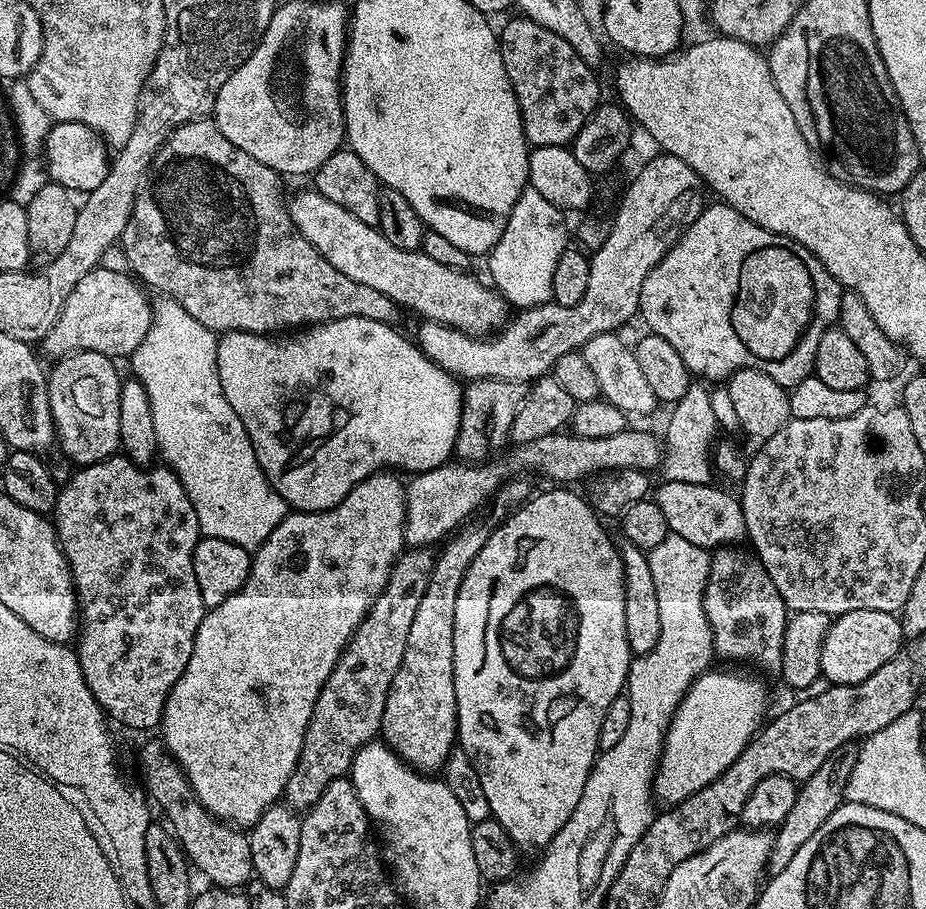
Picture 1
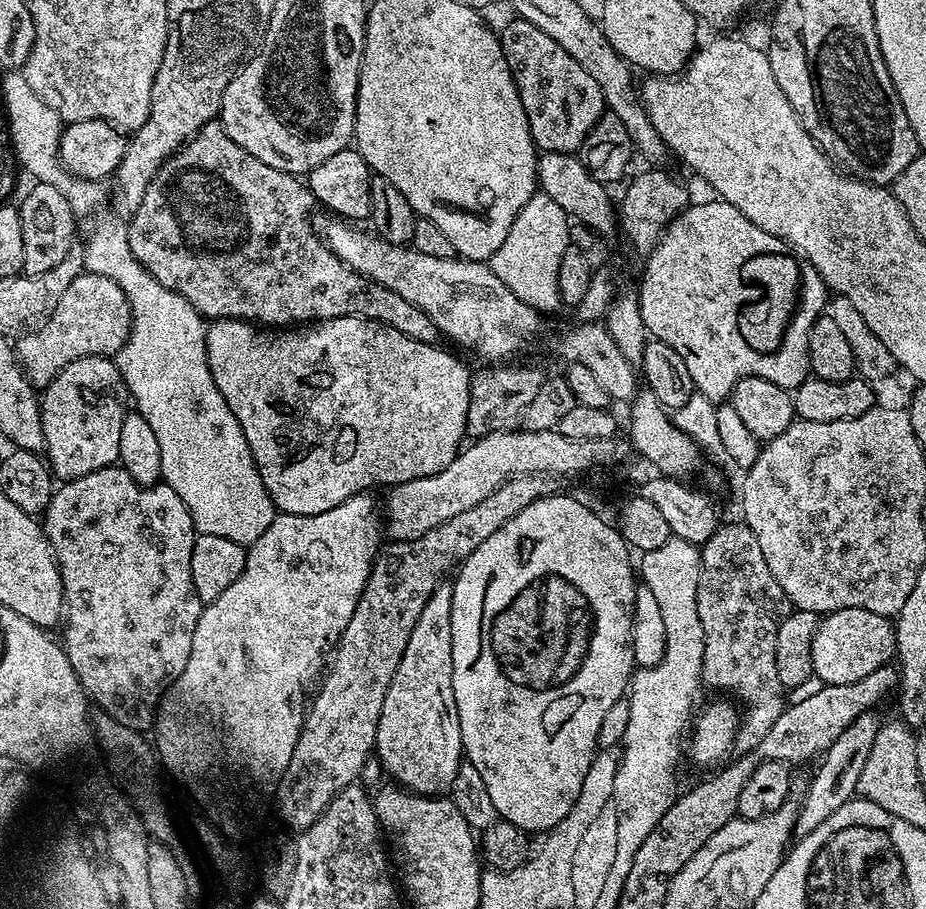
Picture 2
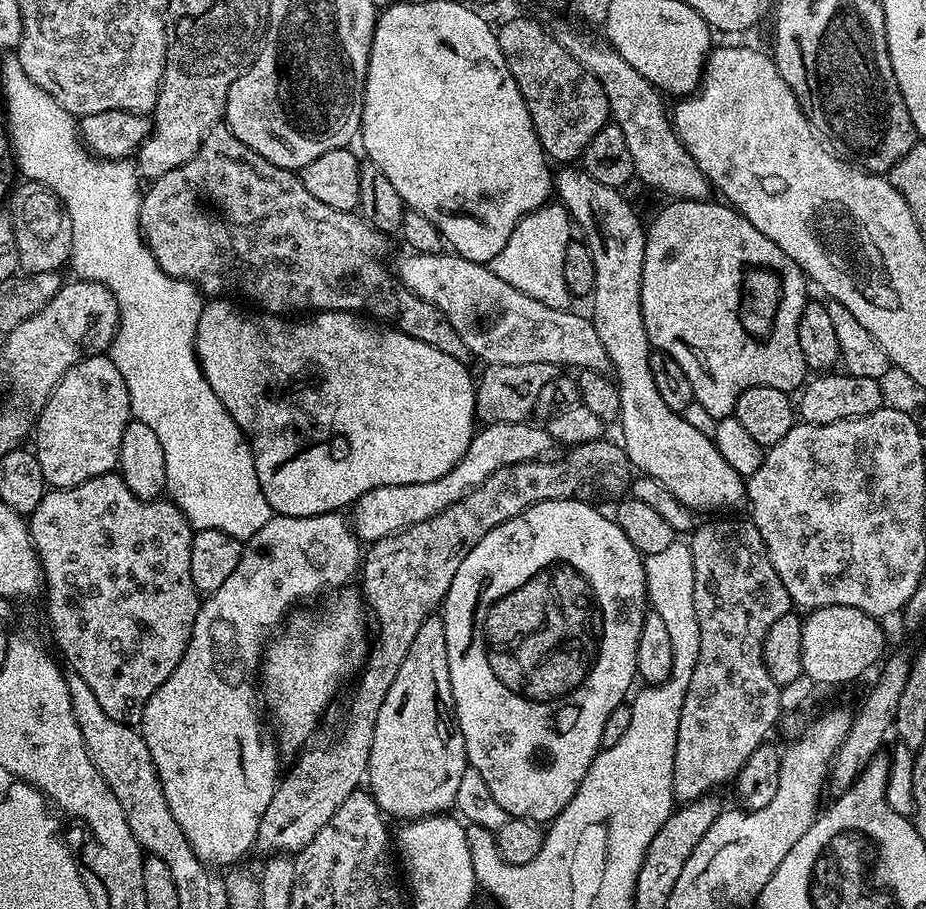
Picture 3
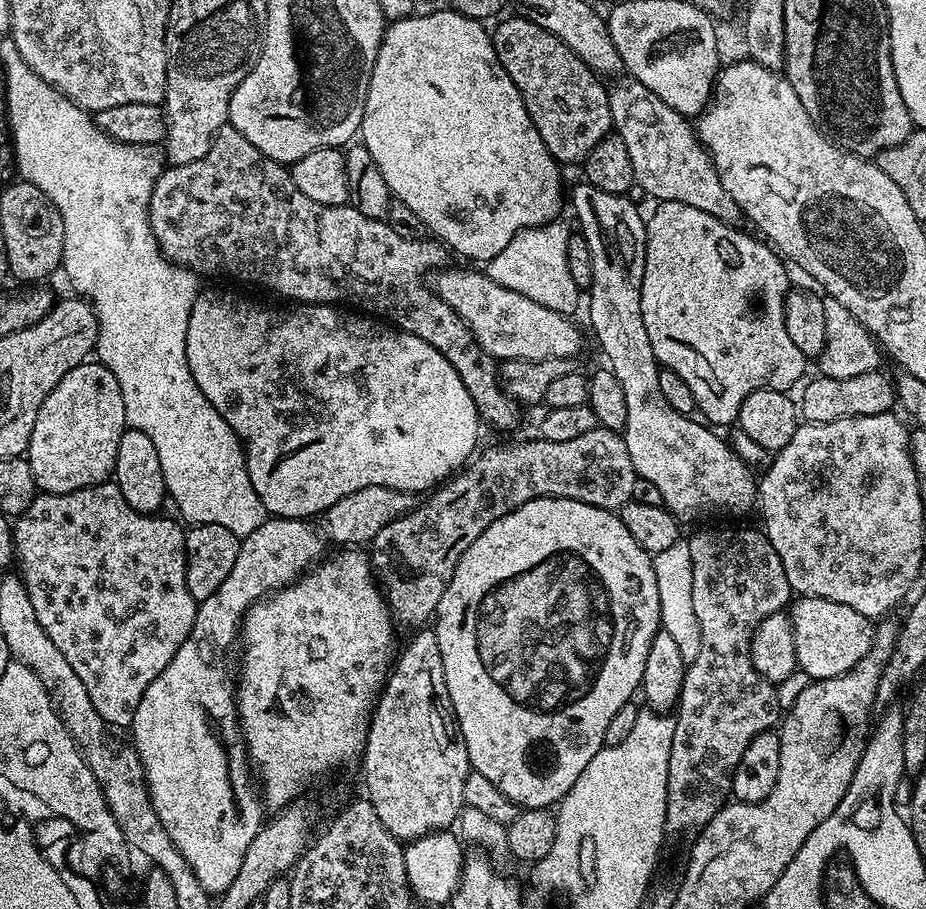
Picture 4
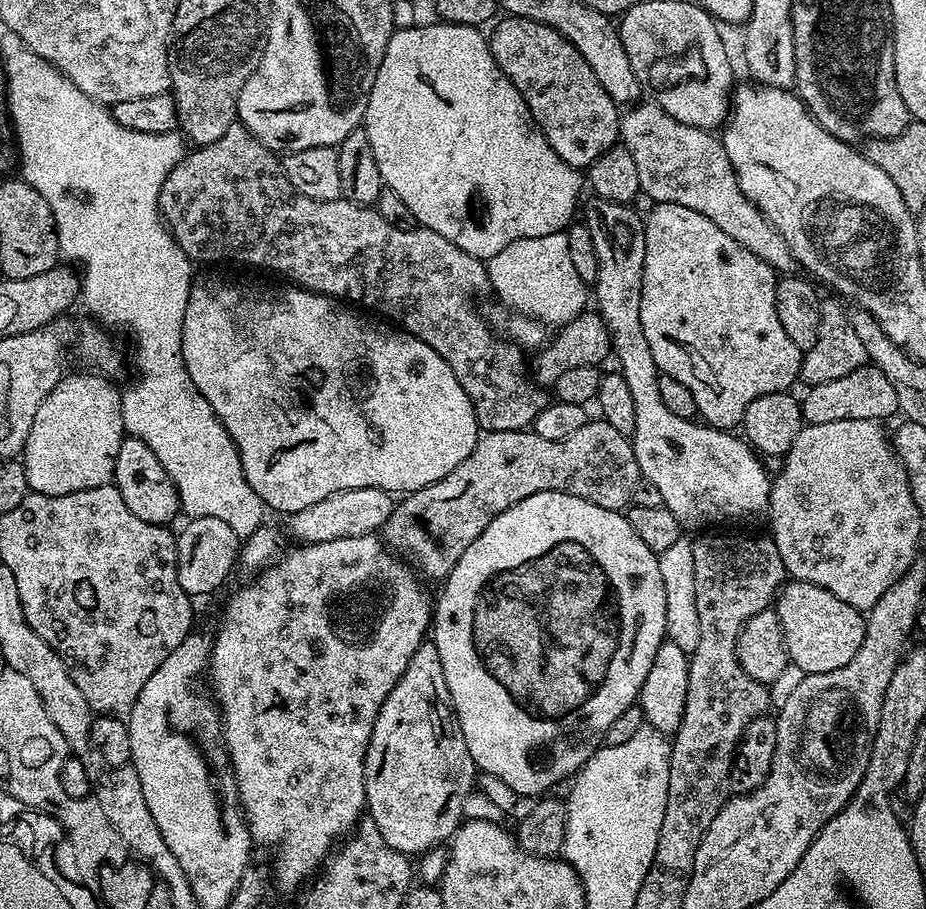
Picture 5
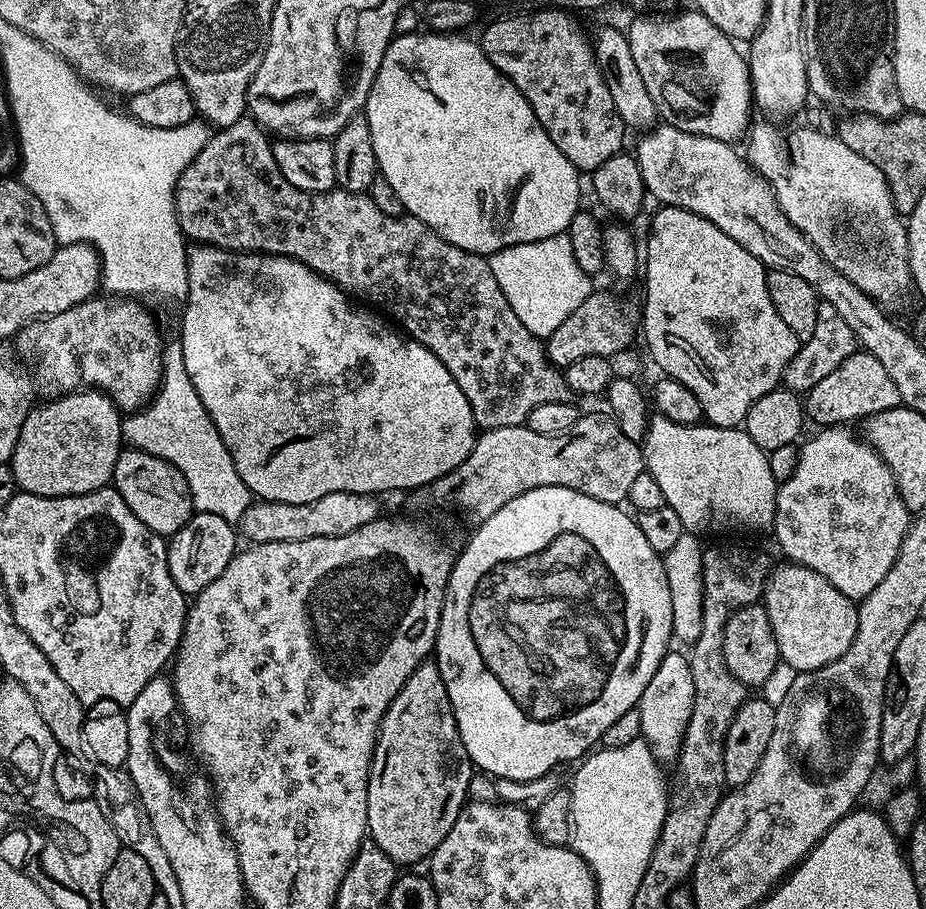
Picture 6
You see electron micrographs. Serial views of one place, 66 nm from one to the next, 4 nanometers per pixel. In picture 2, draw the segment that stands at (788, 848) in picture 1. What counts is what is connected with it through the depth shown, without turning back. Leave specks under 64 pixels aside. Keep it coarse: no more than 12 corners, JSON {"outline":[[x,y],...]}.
{"outline":[[869,710],[838,734],[797,813],[811,834],[857,795],[882,727]]}

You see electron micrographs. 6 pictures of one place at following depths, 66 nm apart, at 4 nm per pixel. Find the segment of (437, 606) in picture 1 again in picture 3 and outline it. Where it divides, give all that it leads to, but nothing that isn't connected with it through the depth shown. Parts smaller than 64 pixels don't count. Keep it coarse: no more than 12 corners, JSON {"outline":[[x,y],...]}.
{"outline":[[444,622],[378,710],[366,784],[385,817],[455,805],[469,766]]}

